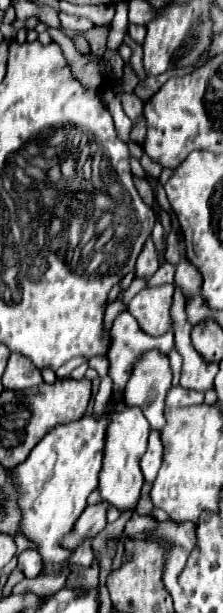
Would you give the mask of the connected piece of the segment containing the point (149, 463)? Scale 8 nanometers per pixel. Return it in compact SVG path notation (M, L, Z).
M150 431L148 437L148 449L146 453L140 457L140 469L144 473L144 481L152 483L156 479L156 473L162 465L162 441L160 441L160 433L158 431Z

